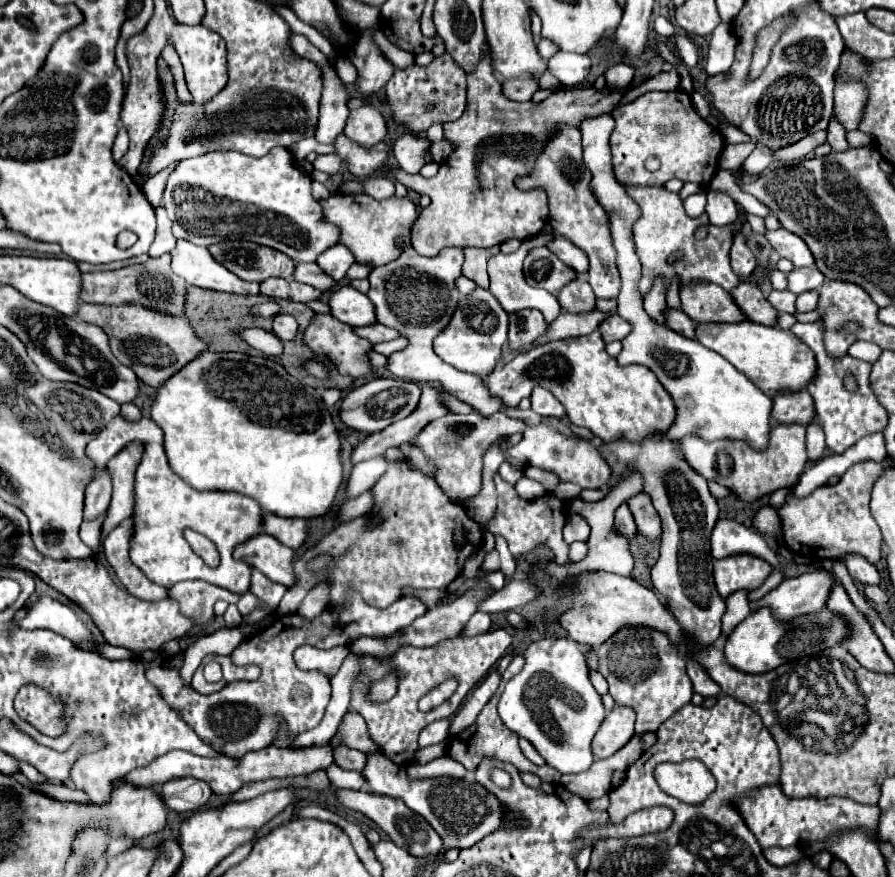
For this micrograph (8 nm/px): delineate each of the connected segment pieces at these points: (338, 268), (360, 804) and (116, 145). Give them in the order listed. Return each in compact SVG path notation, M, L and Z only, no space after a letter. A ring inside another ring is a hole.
M337 244L333 248L327 248L325 252L321 252L321 256L317 256L319 268L325 274L329 274L335 282L345 276L345 272L349 270L349 266L353 262L355 262L353 260L353 254L345 246L341 246L341 244Z
M337 788L335 796L339 798L339 802L355 812L365 814L367 818L371 818L397 846L405 848L407 852L413 852L413 856L439 856L445 852L441 838L437 836L437 832L429 826L429 822L415 814L413 810L409 810L405 804L401 804L401 800L391 798L391 796L381 796L381 794L371 794L371 792L363 792L363 790L343 790Z
M119 128L117 132L117 138L113 142L113 158L119 162L119 158L127 152L127 144L129 144L129 138L127 138L127 132L125 128Z

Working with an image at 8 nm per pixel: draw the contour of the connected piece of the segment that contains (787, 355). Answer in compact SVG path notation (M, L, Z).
M751 320L735 324L701 322L695 326L695 338L729 360L739 372L743 372L759 390L767 396L803 390L815 378L815 356L791 330L781 330L777 326L763 326Z

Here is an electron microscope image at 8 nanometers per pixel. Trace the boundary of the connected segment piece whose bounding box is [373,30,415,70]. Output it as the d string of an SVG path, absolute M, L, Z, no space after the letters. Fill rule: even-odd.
M375 30L375 32L373 32L373 40L375 40L375 44L379 46L381 54L383 54L395 68L401 70L401 68L409 68L409 66L415 64L415 56L413 56L411 52L405 52L405 50L401 50L401 48L397 48L395 44L391 44L391 42L383 36L381 30Z

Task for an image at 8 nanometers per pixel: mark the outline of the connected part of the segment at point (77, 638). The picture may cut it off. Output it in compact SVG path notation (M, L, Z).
M43 596L35 604L27 606L27 616L21 620L21 628L47 628L69 638L71 642L97 642L93 632L73 612L71 606L61 604L59 600L53 600L49 596Z

